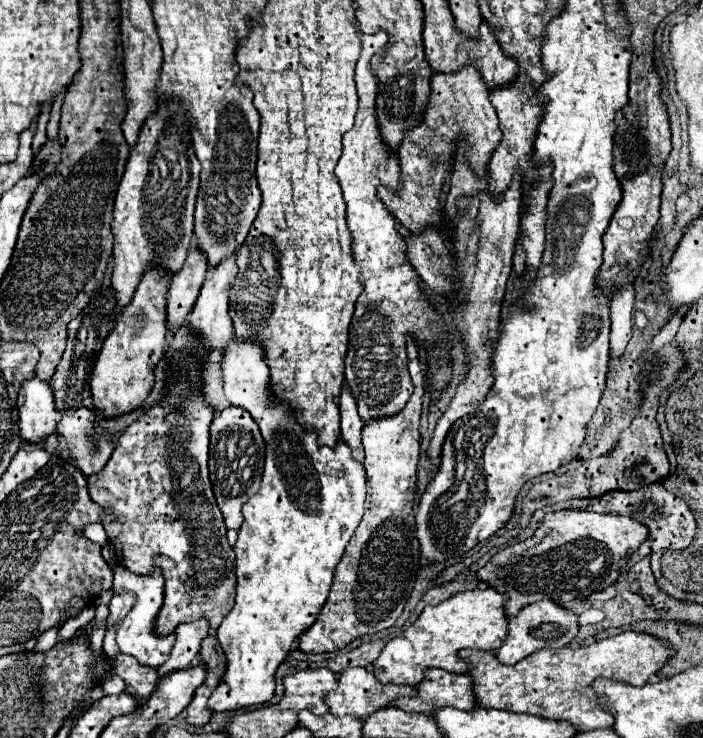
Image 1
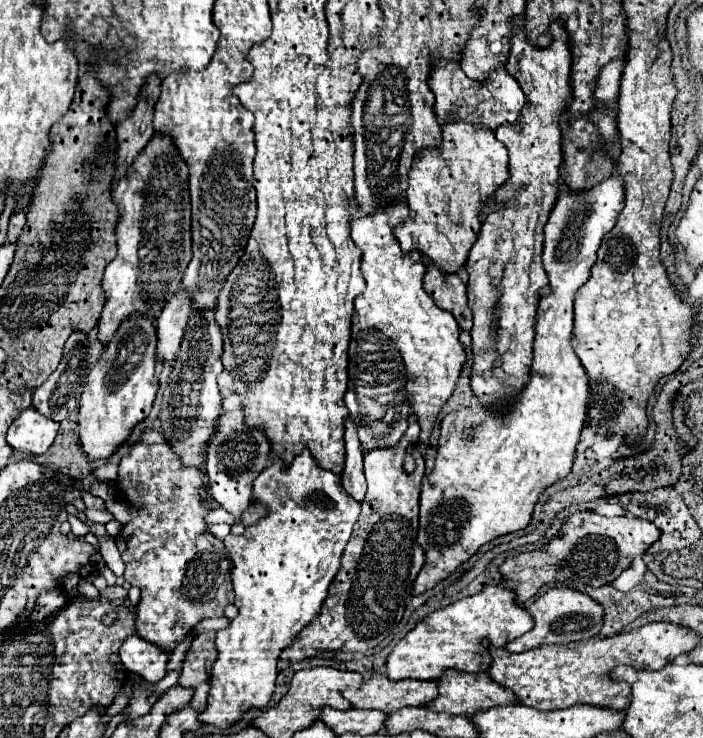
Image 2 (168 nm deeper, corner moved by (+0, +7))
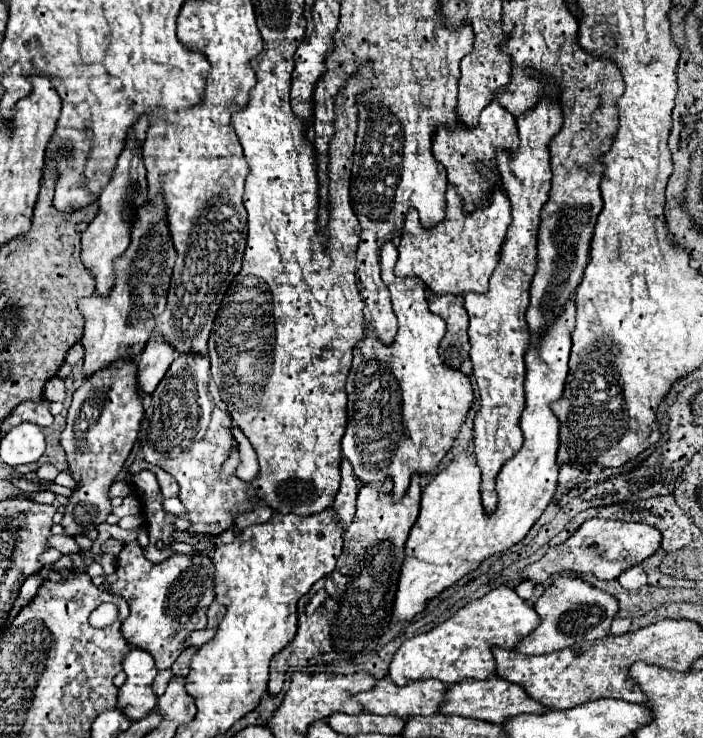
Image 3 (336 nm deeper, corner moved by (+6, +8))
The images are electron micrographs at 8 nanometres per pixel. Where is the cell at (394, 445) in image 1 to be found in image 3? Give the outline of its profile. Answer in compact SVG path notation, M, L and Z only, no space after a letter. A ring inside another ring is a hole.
M412 476L412 484L402 502L392 504L390 482L364 484L358 492L356 514L344 532L344 550L338 558L336 570L318 580L308 596L318 590L328 590L328 600L314 612L304 612L304 602L298 606L298 632L290 646L276 656L274 664L314 666L336 660L352 660L360 654L374 652L380 636L392 622L392 606L398 584L398 572L404 560L404 544L420 510L420 476ZM384 542L382 550L372 550Z

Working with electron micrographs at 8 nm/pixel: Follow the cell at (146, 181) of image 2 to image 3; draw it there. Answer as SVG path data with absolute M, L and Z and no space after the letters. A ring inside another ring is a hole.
M158 196L154 202L146 204L138 210L130 248L114 262L116 268L116 284L106 298L88 296L78 302L78 310L86 318L82 346L84 346L84 368L82 376L90 378L98 370L118 362L118 358L134 360L138 356L150 336L154 334L154 320L166 308L166 294L172 276L172 266L176 260L176 250L172 246L168 224L166 224L166 208L162 198Z

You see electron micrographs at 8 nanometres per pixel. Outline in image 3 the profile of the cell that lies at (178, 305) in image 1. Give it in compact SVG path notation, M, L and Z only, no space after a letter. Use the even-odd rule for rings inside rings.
M154 334L146 344L146 350L140 354L138 362L138 392L142 396L150 396L154 392L154 388L164 378L174 358L176 352L170 350L170 346Z

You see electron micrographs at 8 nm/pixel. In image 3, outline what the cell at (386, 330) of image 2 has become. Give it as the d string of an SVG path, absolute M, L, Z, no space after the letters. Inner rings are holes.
M388 242L380 250L382 280L392 294L392 308L398 318L398 336L392 346L384 346L374 330L366 326L366 338L354 348L354 364L348 374L348 428L342 438L344 458L352 464L354 476L362 482L380 482L390 478L394 484L394 500L400 502L410 486L412 474L432 474L442 462L446 452L452 448L458 432L464 424L466 414L474 406L474 392L468 376L460 370L446 368L438 354L438 344L446 332L446 322L428 310L426 288L418 278L398 278L394 276L394 264L398 260L398 250L394 242Z

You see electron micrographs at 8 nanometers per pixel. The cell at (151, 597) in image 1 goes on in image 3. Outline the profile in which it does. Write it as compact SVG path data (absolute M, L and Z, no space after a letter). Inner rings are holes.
M132 648L130 654L124 660L124 672L126 682L118 690L118 706L126 706L126 714L130 714L130 720L140 720L148 712L156 708L156 694L152 692L152 680L158 674L154 666L154 658L138 648Z

